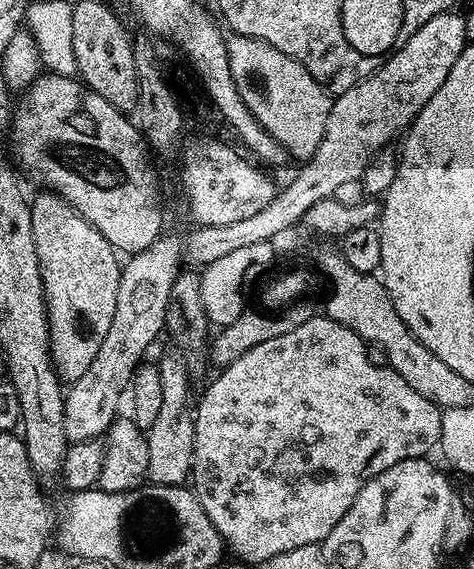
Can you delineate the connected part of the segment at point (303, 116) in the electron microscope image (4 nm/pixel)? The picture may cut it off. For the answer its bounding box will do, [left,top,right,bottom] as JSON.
[226,36,332,159]

